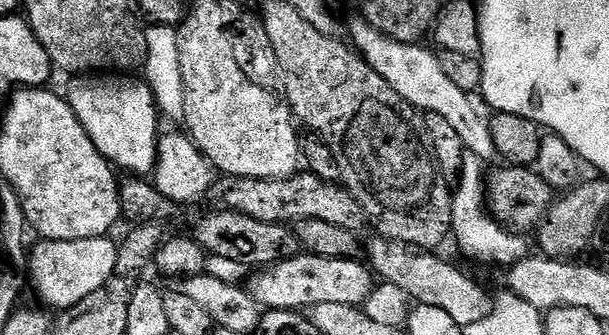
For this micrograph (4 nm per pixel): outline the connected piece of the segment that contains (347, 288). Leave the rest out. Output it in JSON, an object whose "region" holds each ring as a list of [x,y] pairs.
{"region":[[[300,253],[296,259],[278,263],[276,267],[264,270],[260,275],[263,276],[249,287],[249,294],[260,308],[269,311],[299,311],[322,303],[362,308],[377,286],[366,262],[322,259],[319,255],[310,253]]]}

